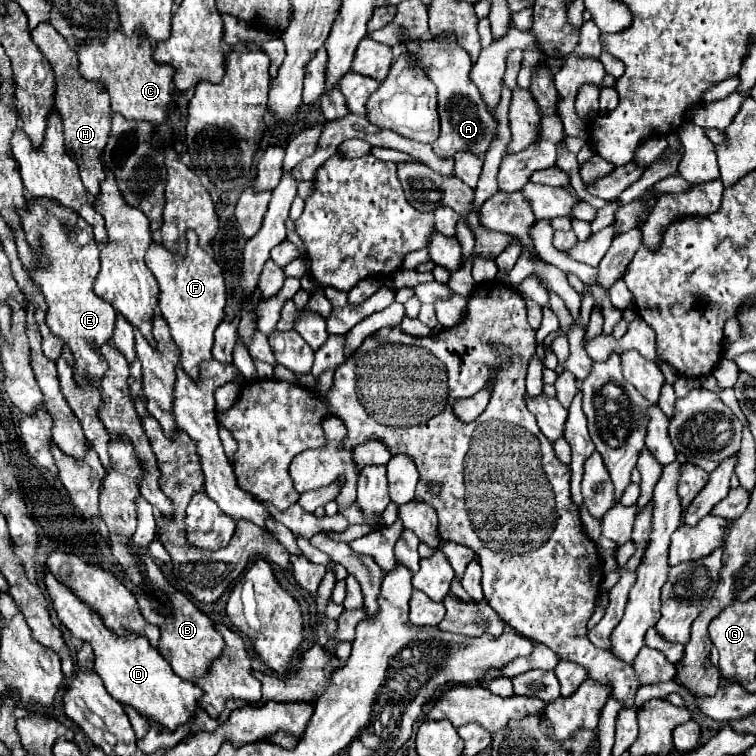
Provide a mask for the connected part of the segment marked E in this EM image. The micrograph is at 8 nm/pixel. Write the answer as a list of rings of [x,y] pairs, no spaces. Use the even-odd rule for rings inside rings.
[[[29,198],[29,208],[19,214],[29,244],[35,248],[39,244],[45,246],[43,268],[33,272],[33,280],[49,304],[47,326],[71,348],[75,356],[75,382],[79,386],[101,382],[107,362],[93,344],[99,348],[111,342],[117,312],[93,292],[93,282],[99,274],[99,248],[93,240],[93,230],[71,208],[63,208],[49,198]],[[65,226],[69,226],[69,234]]]

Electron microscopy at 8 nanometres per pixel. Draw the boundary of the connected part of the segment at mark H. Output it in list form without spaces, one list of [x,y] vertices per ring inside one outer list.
[[[39,24],[35,30],[31,30],[31,36],[55,70],[55,78],[57,78],[55,108],[59,110],[63,120],[67,154],[79,166],[81,180],[87,192],[93,198],[97,198],[101,194],[99,186],[105,180],[105,166],[101,158],[103,158],[103,148],[107,146],[107,140],[109,140],[111,118],[113,118],[107,92],[103,92],[103,86],[99,86],[97,82],[89,82],[79,74],[77,52],[67,44],[67,40],[51,24]]]

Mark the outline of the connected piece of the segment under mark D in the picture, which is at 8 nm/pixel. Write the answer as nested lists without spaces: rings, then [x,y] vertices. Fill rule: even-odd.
[[[51,572],[45,574],[45,584],[59,620],[67,626],[67,630],[75,638],[81,638],[93,648],[95,670],[101,676],[107,692],[117,702],[129,704],[143,718],[147,718],[149,722],[157,722],[171,732],[175,732],[179,726],[187,724],[195,716],[195,710],[199,708],[197,698],[203,696],[203,690],[193,682],[181,680],[171,670],[169,662],[147,642],[147,638],[133,636],[133,634],[123,638],[107,630],[101,618],[93,610],[89,610],[89,606],[85,606],[67,586],[59,584]]]

